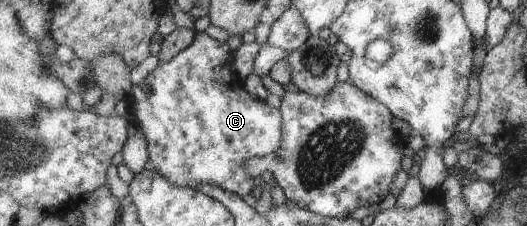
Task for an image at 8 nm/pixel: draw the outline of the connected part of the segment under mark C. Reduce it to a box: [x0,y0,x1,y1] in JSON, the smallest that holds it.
[129,31,284,197]

